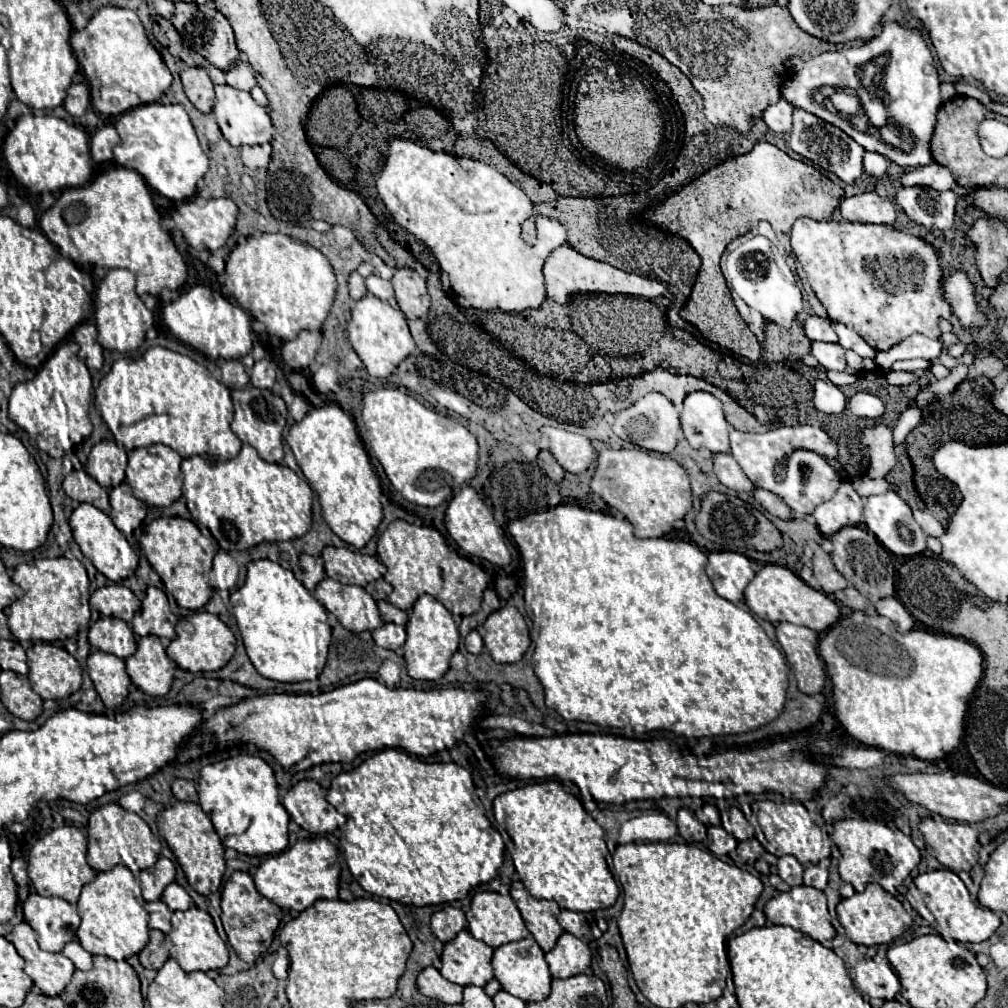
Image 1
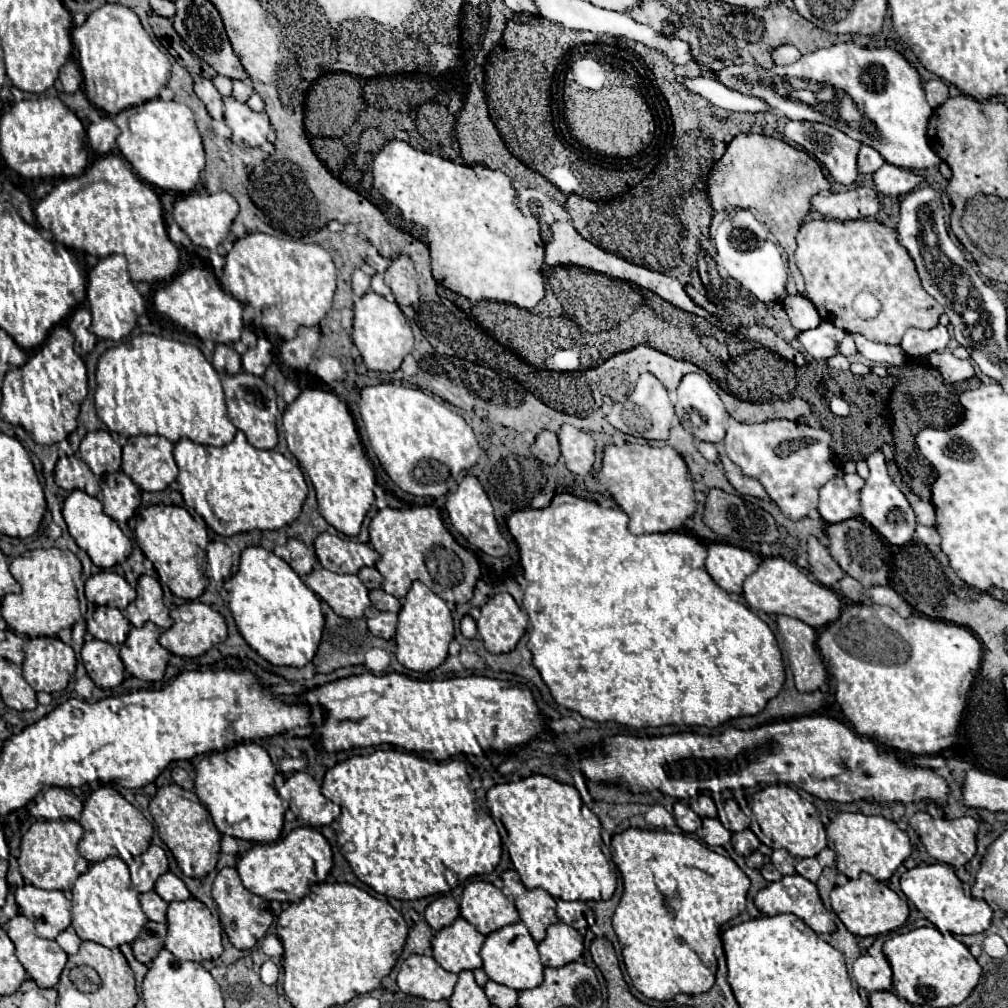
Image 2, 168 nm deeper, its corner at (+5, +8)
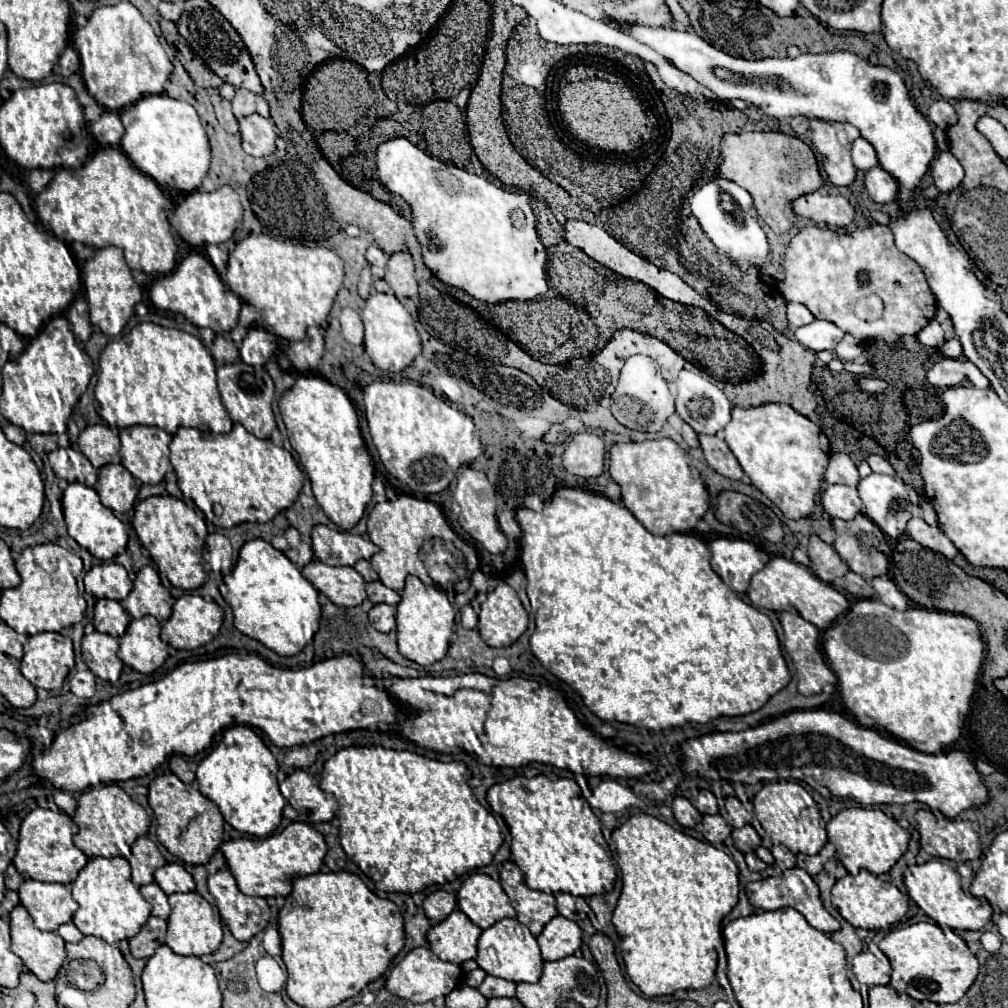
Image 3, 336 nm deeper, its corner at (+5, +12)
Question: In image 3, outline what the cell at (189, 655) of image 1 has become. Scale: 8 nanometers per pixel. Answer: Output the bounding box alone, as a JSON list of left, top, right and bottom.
[160,593,224,649]

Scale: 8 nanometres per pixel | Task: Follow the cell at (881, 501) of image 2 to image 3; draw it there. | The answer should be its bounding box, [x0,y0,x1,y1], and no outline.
[858,473,914,539]

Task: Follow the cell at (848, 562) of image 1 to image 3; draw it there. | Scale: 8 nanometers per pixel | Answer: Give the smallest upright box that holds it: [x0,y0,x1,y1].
[832,515,890,581]

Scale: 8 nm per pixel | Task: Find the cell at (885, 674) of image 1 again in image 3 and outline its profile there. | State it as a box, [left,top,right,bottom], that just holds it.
[824,599,984,753]

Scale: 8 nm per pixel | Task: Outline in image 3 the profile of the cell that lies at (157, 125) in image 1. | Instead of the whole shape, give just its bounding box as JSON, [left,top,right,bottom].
[120,95,210,193]

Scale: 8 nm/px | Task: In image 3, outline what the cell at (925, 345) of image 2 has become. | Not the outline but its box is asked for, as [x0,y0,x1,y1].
[918,321,944,347]

